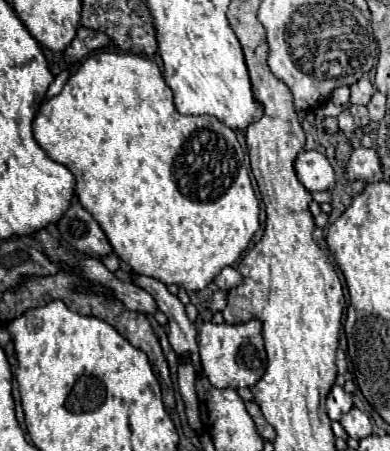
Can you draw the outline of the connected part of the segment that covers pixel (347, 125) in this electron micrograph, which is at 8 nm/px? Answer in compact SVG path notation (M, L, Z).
M344 107L342 113L338 115L338 127L340 127L340 131L346 133L346 135L352 135L352 133L356 131L356 125L354 125L354 119L352 119L348 107Z

